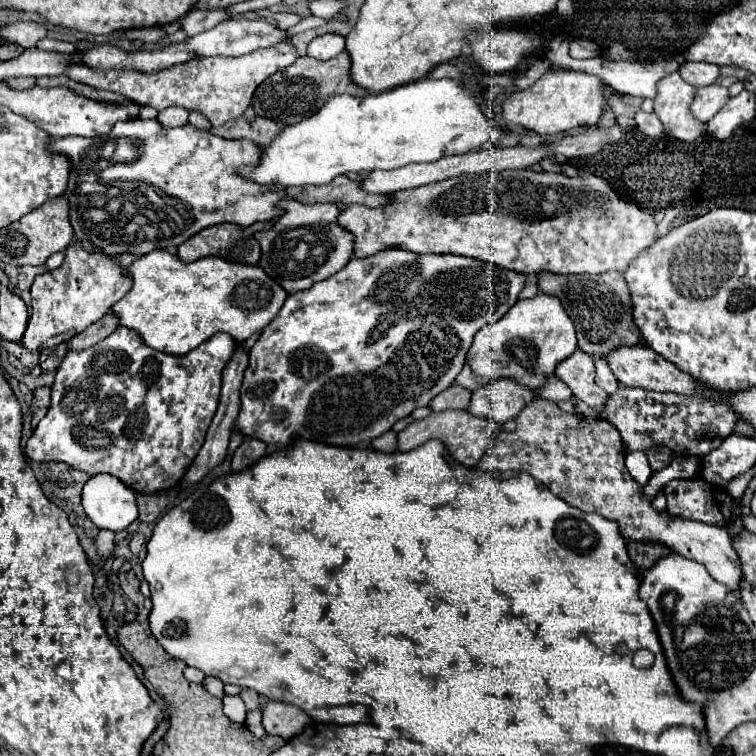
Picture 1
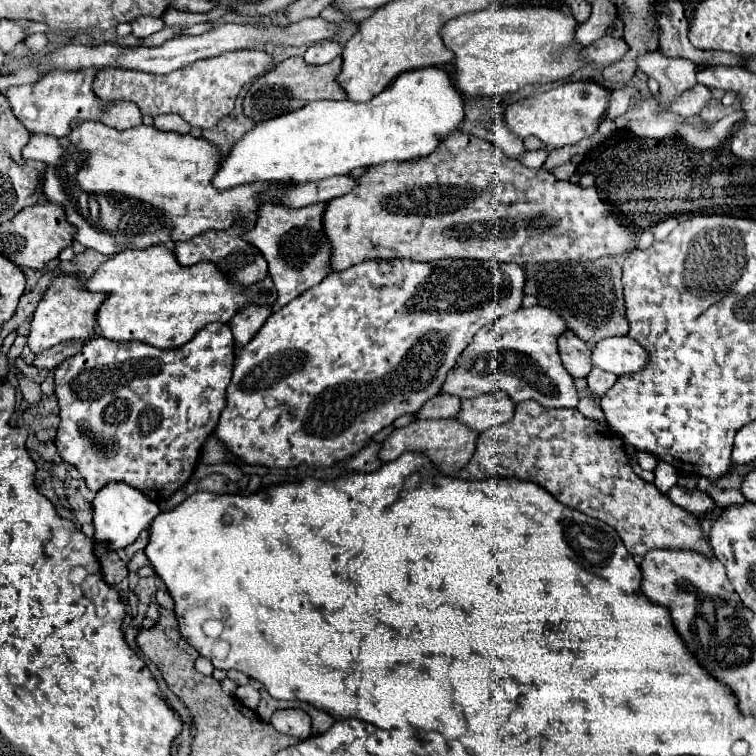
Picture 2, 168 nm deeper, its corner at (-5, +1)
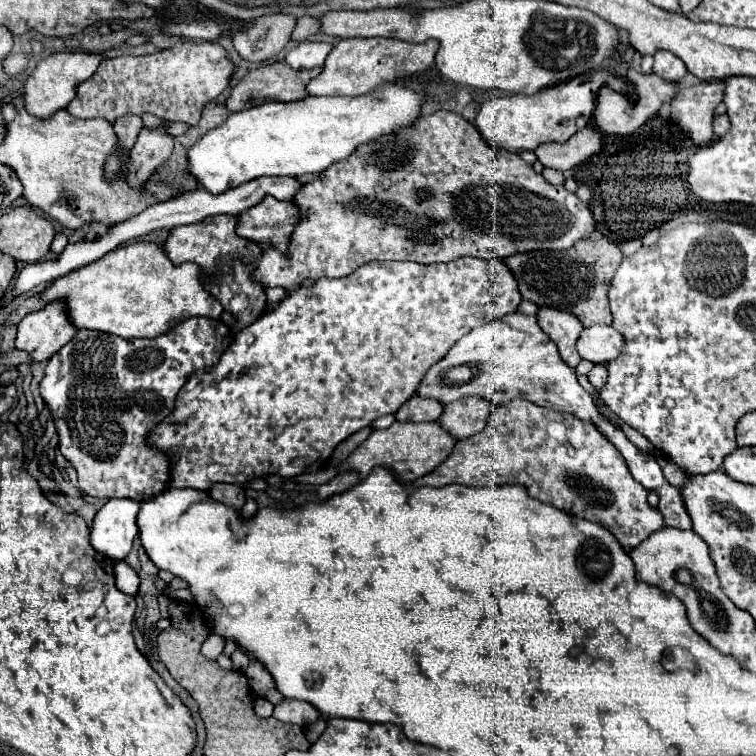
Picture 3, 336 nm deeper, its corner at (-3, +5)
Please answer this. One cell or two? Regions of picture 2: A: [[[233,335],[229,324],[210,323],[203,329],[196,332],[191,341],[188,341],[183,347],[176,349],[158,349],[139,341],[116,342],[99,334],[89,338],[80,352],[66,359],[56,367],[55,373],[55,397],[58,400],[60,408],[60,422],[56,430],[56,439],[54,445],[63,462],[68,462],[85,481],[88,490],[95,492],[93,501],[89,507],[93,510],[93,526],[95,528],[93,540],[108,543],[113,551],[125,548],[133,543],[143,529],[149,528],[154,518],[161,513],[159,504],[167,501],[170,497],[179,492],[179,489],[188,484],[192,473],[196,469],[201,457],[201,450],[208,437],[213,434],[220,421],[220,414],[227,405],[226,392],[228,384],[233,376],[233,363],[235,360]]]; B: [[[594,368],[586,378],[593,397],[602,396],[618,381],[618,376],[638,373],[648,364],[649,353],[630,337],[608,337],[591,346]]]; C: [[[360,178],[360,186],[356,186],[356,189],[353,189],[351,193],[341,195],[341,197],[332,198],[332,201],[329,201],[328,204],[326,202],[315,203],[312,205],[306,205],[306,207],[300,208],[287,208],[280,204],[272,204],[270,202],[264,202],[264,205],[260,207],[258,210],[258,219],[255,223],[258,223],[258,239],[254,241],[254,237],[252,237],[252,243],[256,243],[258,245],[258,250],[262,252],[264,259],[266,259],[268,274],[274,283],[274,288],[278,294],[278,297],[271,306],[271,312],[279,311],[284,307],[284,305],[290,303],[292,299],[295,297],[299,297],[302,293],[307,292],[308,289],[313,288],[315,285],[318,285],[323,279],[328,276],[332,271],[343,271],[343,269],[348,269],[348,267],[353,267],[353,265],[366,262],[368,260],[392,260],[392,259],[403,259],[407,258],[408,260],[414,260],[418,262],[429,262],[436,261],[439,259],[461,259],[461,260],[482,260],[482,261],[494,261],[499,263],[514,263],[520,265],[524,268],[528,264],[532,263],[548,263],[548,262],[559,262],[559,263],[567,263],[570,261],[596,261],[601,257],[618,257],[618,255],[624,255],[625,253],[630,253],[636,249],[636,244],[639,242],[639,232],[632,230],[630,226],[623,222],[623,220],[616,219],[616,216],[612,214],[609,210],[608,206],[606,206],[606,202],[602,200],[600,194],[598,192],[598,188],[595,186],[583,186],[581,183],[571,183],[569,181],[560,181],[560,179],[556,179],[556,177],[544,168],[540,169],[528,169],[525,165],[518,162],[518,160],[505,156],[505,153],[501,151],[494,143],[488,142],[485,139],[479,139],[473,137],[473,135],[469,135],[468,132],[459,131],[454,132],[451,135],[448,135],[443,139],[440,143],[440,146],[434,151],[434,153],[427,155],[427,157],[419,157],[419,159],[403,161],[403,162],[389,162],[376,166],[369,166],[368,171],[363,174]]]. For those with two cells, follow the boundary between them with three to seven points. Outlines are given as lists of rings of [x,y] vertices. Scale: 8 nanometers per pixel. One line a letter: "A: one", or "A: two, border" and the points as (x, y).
A: two, border (95, 492), (104, 484), (115, 480), (137, 488), (158, 504)
B: two, border (594, 366), (603, 368), (617, 376)
C: two, border (327, 204), (323, 212), (322, 223), (331, 249), (330, 265), (333, 270)

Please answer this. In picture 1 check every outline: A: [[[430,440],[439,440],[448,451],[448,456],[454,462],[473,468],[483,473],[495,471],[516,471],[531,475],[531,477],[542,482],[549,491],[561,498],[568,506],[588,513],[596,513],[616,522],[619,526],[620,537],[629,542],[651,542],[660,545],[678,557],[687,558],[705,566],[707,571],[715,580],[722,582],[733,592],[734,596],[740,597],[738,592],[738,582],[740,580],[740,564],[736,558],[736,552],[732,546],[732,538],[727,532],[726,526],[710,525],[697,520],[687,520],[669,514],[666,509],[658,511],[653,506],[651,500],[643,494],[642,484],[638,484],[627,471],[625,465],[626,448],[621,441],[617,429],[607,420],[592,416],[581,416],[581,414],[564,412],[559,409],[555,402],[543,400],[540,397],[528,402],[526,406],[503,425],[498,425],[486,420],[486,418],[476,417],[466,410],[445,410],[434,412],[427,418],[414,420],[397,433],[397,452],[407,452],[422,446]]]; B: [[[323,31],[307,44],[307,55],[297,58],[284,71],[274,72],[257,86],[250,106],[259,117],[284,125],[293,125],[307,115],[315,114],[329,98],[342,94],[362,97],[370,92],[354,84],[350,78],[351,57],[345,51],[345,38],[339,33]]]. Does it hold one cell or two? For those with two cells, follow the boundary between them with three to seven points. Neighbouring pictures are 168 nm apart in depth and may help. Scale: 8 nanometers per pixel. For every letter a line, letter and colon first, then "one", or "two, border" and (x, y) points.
A: two, border (500, 425), (499, 431), (490, 440), (486, 451), (473, 466)
B: two, border (344, 50), (329, 59), (317, 59), (306, 56)

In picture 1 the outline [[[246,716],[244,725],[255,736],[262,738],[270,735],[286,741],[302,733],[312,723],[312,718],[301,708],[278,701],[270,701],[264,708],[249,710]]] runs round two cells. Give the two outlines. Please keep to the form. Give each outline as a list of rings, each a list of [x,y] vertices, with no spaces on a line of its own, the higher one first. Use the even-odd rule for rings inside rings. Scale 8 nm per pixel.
[[[270,701],[262,708],[262,726],[270,736],[291,740],[310,723],[312,718],[294,704]]]
[[[258,707],[255,710],[249,710],[246,713],[247,719],[245,719],[244,725],[248,730],[253,732],[255,736],[262,738],[266,737],[267,732],[265,732],[262,726],[262,708]]]

